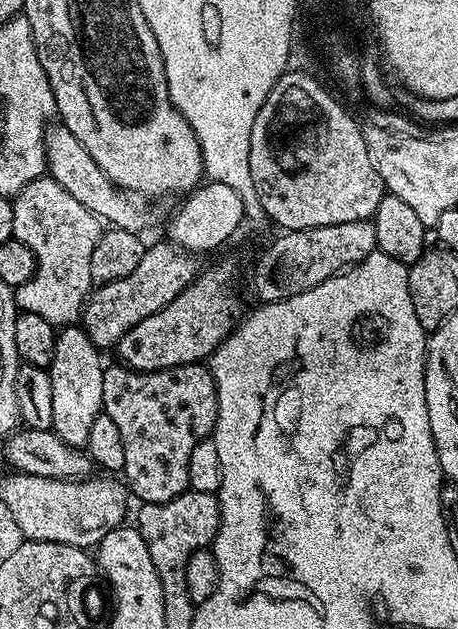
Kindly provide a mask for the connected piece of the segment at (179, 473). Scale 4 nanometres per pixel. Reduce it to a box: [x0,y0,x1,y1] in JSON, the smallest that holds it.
[102,362,219,503]

